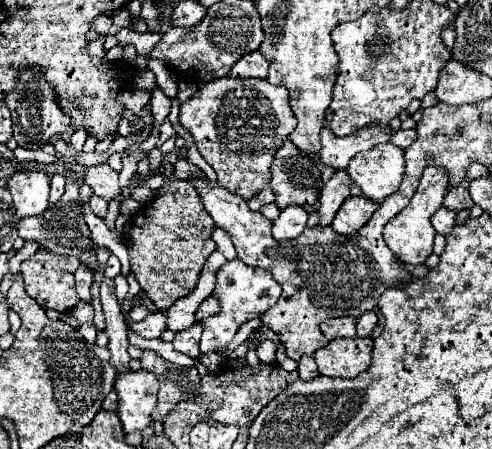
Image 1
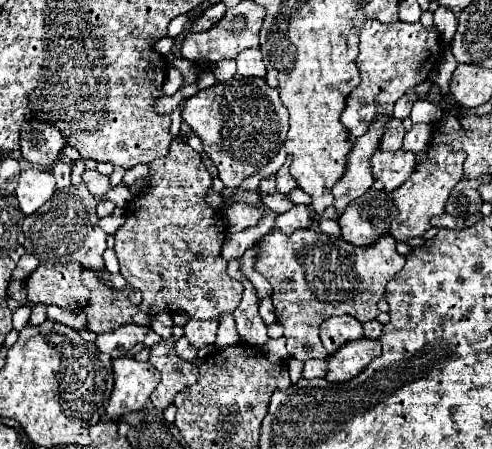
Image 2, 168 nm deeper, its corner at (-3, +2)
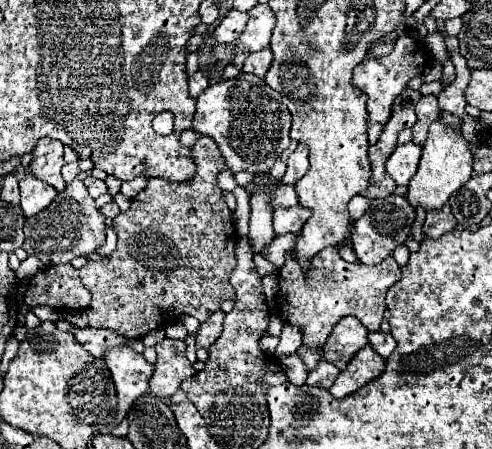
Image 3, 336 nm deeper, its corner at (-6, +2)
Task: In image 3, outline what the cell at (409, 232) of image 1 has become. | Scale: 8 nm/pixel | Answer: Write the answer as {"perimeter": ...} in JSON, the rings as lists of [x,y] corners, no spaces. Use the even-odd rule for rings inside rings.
{"perimeter":[[[435,120],[429,126],[429,136],[423,144],[423,156],[419,162],[417,174],[409,182],[409,196],[407,200],[411,206],[423,206],[425,210],[437,210],[439,206],[447,204],[449,196],[465,186],[465,182],[471,178],[473,172],[473,152],[469,148],[469,142],[463,138],[459,128],[445,126],[443,120]]]}

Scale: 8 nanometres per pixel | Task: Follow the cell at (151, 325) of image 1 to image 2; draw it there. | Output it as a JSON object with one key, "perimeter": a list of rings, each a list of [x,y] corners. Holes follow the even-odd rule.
{"perimeter":[[[124,324],[120,328],[116,328],[110,334],[100,334],[94,344],[110,354],[112,358],[122,358],[130,352],[132,346],[136,346],[138,342],[144,342],[144,336],[148,334],[150,326],[138,326],[138,324]]]}

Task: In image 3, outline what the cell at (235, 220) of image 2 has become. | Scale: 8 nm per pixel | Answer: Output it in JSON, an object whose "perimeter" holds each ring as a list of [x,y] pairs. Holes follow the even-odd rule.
{"perimeter":[[[279,184],[279,188],[275,190],[273,198],[271,198],[271,204],[273,208],[275,206],[295,206],[299,204],[299,196],[295,192],[295,186],[289,186],[289,184]]]}

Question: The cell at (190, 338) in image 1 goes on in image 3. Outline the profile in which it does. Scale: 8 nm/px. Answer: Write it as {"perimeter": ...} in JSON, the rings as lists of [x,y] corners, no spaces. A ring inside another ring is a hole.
{"perimeter":[[[217,310],[217,312],[213,312],[213,314],[209,316],[207,322],[203,322],[203,324],[199,326],[199,332],[195,334],[199,348],[205,348],[205,350],[207,350],[207,348],[219,338],[219,334],[221,334],[221,330],[223,330],[223,318],[225,318],[223,310]]]}

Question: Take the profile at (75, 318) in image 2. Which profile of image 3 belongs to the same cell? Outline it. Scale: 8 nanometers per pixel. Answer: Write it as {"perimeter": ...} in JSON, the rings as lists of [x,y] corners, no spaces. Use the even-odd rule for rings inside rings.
{"perimeter":[[[37,306],[37,308],[33,308],[33,312],[35,312],[35,316],[37,316],[41,322],[45,322],[45,320],[55,322],[55,320],[61,318],[61,312],[55,312],[53,308],[47,308],[47,306]]]}

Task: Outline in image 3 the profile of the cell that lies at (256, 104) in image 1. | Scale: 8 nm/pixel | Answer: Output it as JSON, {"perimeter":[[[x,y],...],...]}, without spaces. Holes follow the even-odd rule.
{"perimeter":[[[241,72],[237,78],[211,84],[197,98],[197,112],[193,118],[195,132],[211,136],[223,152],[233,174],[249,170],[251,174],[269,172],[281,152],[289,146],[291,114],[281,100],[281,94],[265,84],[255,74]]]}

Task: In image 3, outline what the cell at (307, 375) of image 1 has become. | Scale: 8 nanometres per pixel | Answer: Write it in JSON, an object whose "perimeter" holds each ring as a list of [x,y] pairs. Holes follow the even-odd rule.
{"perimeter":[[[321,360],[321,362],[317,364],[317,368],[309,372],[307,386],[321,386],[321,388],[327,388],[327,390],[329,390],[329,388],[333,386],[337,374],[339,374],[339,368],[337,368],[337,366],[333,366],[333,364],[327,362],[327,360]]]}

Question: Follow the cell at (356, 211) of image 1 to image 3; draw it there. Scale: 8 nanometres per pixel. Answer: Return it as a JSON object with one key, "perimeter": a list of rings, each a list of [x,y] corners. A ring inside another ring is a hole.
{"perimeter":[[[391,196],[387,200],[373,200],[371,208],[355,222],[355,230],[351,236],[353,242],[353,250],[357,254],[357,258],[363,264],[379,264],[383,262],[387,256],[393,254],[393,250],[399,244],[405,244],[407,236],[411,234],[411,224],[415,222],[415,208],[407,202],[407,198],[401,196]]]}

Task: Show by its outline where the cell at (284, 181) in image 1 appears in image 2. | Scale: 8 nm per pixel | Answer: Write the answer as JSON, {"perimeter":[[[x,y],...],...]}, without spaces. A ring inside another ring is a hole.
{"perimeter":[[[292,156],[286,158],[286,162],[282,164],[282,168],[276,172],[276,188],[282,194],[288,194],[290,190],[294,190],[298,184],[294,180],[294,176],[290,174],[290,164],[292,164]]]}

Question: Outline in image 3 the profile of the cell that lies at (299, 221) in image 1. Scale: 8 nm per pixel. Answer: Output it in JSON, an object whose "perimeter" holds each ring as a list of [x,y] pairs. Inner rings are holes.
{"perimeter":[[[293,206],[293,208],[275,208],[275,220],[273,220],[273,226],[275,226],[275,232],[277,234],[287,234],[287,232],[293,232],[293,234],[299,234],[303,224],[309,220],[309,214],[311,210],[303,208],[303,206]]]}

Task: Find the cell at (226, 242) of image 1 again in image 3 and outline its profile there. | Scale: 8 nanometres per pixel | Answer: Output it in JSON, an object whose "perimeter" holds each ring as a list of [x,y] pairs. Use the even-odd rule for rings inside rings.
{"perimeter":[[[255,254],[253,260],[255,262],[257,272],[259,272],[261,277],[277,271],[277,269],[275,269],[274,265],[271,264],[264,257],[262,257],[260,254]]]}

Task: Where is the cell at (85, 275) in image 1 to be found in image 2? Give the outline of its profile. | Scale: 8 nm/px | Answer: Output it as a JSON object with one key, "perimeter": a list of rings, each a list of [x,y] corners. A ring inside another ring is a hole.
{"perimeter":[[[174,138],[168,156],[152,162],[150,172],[154,178],[152,188],[128,202],[126,222],[114,234],[120,274],[132,288],[142,292],[144,300],[136,306],[128,300],[126,292],[118,292],[118,296],[112,298],[112,290],[108,290],[93,271],[84,268],[82,282],[90,290],[90,302],[84,312],[88,316],[88,328],[96,334],[106,334],[132,322],[136,310],[150,316],[184,310],[196,320],[210,320],[232,314],[242,300],[244,286],[228,276],[226,260],[222,260],[220,254],[226,236],[224,216],[204,200],[206,190],[212,186],[212,176],[202,164],[200,154]]]}

